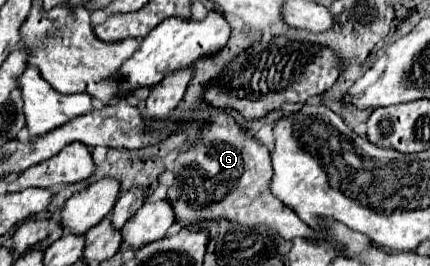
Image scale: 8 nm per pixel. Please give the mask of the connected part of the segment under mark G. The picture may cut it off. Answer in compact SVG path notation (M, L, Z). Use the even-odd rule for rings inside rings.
M217 110L215 122L205 126L197 148L187 148L177 156L173 172L163 172L159 182L169 186L167 198L175 200L173 208L177 220L187 220L187 226L195 228L197 216L217 216L243 222L245 226L267 224L285 240L303 238L315 242L317 234L289 206L283 206L283 202L271 194L271 176L271 154L267 148L247 136L225 110Z

